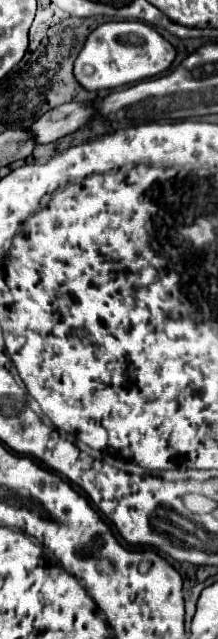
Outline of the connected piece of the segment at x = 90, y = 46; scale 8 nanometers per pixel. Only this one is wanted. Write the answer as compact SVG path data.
M108 21L96 27L80 55L74 61L74 77L88 91L116 89L134 81L156 77L168 69L176 57L176 49L150 25L140 21Z

